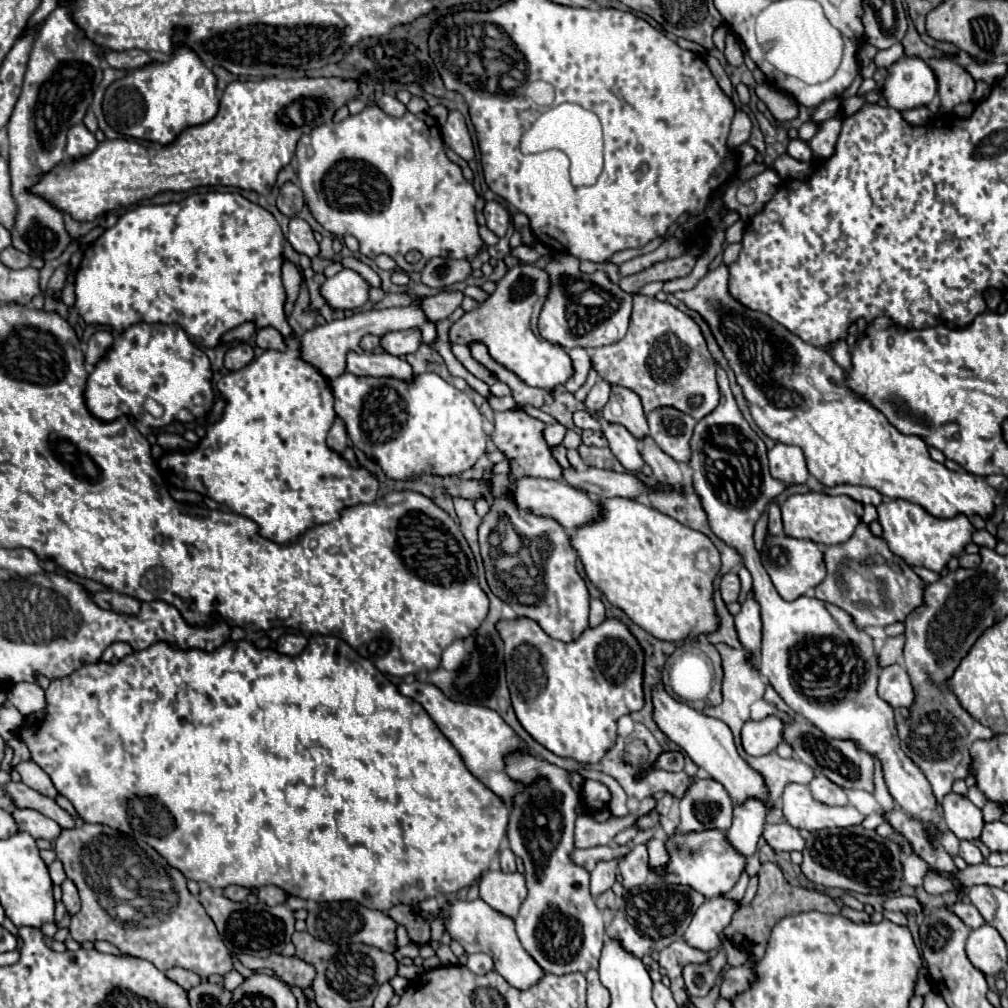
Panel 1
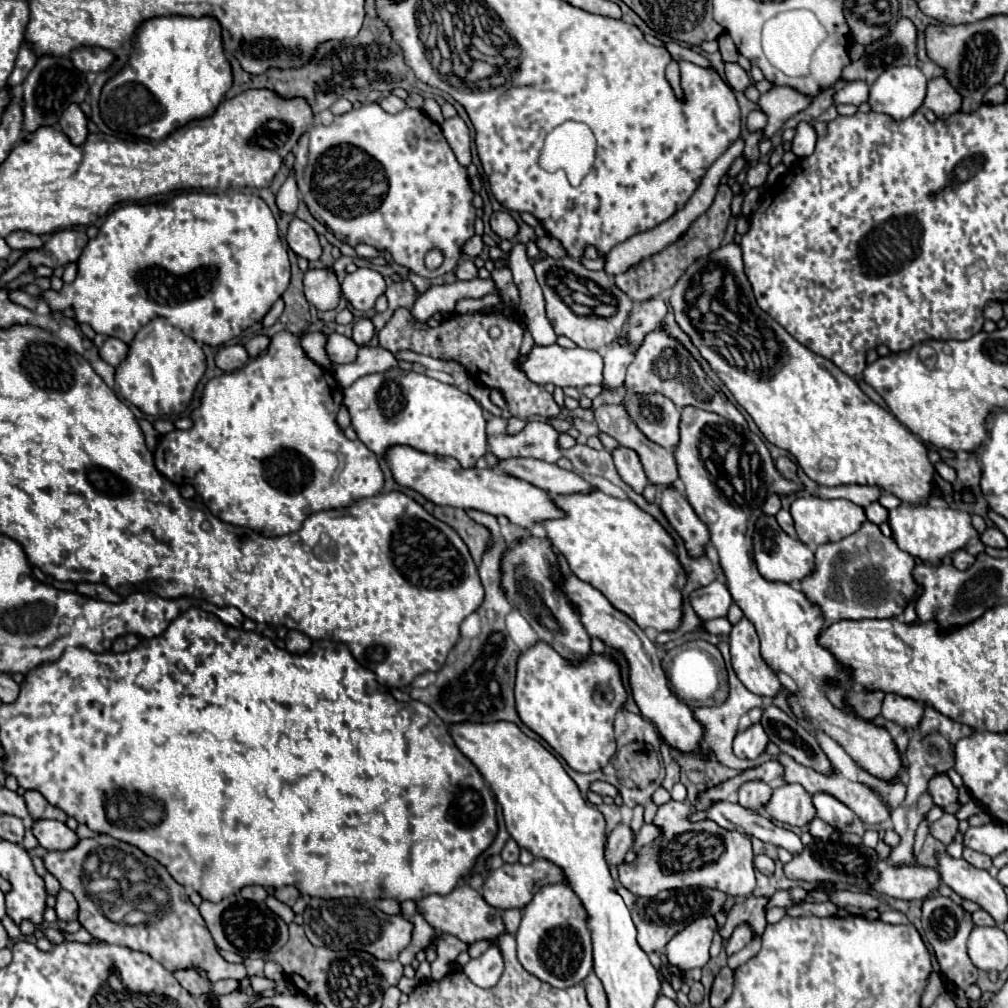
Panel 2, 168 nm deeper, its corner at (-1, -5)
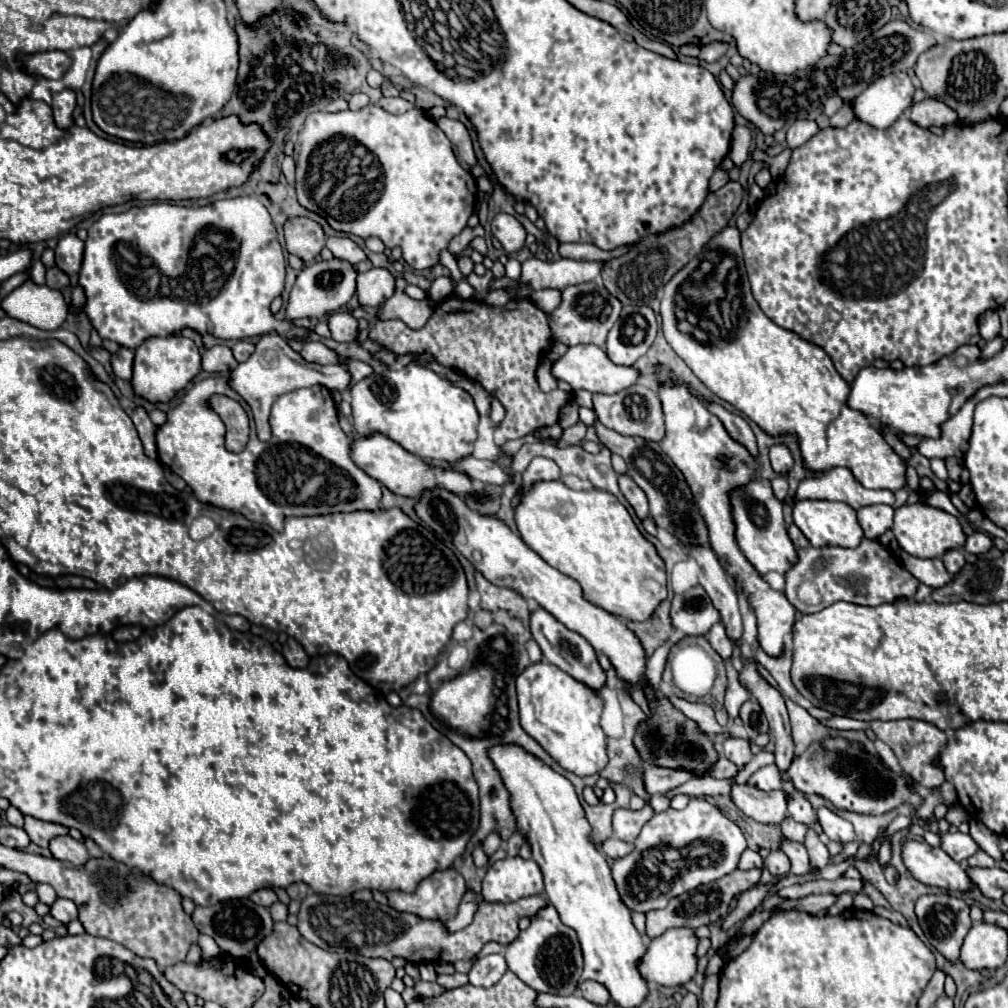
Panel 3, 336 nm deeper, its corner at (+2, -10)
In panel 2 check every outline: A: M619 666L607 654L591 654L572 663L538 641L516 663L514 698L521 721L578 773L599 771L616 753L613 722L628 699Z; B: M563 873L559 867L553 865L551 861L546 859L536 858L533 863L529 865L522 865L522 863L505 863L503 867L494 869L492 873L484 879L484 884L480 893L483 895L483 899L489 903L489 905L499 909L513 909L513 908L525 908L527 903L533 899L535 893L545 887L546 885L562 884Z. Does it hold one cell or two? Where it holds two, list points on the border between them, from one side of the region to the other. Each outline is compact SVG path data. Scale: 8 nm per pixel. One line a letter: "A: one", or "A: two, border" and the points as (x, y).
A: one
B: one

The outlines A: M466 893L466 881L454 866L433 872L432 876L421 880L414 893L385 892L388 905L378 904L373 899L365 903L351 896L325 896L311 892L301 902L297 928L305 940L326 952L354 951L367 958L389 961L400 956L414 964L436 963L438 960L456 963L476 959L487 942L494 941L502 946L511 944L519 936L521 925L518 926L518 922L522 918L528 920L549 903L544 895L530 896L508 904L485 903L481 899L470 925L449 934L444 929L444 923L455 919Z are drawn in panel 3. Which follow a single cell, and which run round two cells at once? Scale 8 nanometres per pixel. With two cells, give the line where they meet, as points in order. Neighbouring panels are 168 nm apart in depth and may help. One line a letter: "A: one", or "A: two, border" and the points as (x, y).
A: two, border (388, 905), (398, 911), (418, 915), (422, 919), (437, 919), (443, 923)

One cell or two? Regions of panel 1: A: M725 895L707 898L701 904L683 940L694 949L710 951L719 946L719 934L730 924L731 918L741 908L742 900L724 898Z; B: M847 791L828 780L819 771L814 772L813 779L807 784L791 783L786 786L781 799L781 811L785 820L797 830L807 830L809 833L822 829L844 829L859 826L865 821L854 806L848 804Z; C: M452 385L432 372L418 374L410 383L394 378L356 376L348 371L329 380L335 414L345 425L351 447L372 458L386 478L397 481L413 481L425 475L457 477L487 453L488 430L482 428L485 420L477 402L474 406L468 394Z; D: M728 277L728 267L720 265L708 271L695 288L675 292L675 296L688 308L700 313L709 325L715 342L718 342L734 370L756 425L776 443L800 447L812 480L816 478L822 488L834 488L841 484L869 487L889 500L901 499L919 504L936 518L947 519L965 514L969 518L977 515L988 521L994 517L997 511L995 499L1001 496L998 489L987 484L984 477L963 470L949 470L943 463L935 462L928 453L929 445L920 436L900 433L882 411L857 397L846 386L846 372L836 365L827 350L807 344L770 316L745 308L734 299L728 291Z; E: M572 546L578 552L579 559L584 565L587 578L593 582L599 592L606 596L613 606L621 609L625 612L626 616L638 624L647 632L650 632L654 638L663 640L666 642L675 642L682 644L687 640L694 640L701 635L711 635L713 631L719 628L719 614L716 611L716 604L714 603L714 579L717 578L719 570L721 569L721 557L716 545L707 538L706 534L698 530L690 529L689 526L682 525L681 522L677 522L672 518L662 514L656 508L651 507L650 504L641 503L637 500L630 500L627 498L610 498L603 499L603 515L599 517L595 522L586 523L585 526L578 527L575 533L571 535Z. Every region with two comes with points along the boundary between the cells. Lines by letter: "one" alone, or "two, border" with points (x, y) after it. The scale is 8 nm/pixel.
A: one
B: two, border (807, 784), (809, 791), (817, 799), (828, 805), (848, 804)
C: one
D: one
E: one

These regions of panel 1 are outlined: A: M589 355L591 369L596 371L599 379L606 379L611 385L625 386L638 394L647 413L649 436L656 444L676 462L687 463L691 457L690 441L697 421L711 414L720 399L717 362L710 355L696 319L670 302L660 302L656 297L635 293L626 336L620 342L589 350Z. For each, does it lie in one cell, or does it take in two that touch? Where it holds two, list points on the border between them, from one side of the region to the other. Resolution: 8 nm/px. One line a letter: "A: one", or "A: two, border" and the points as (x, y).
A: two, border (647, 413), (658, 407), (670, 406), (688, 413), (696, 421)

